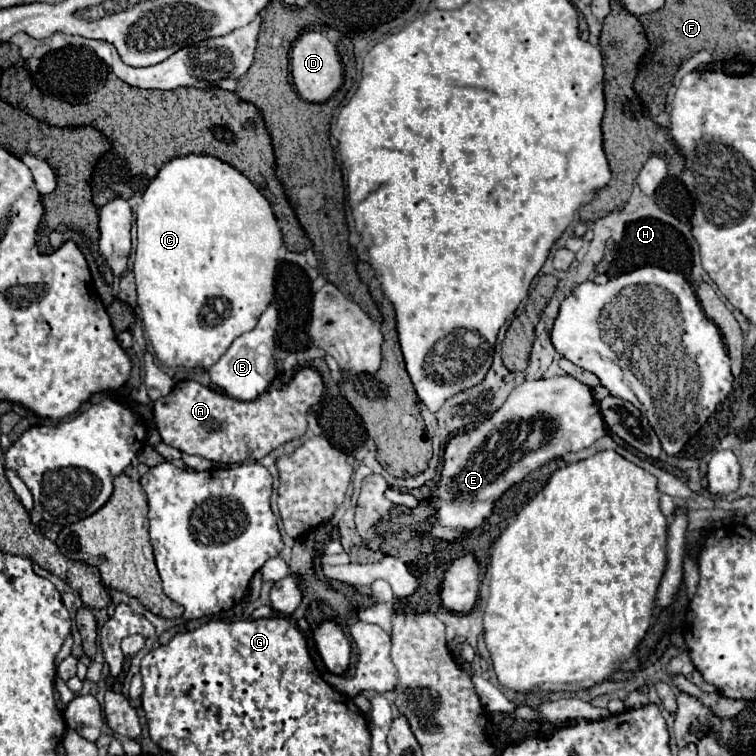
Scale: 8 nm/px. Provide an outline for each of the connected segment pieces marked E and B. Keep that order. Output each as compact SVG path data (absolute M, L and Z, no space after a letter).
M569 374L523 382L489 420L449 440L441 482L431 496L435 516L427 534L455 540L461 532L473 530L491 514L495 500L529 472L565 452L579 452L605 434L603 414L587 384Z
M271 304L263 312L263 316L259 318L255 330L239 336L231 344L231 348L221 356L221 360L209 368L211 382L235 400L249 402L249 400L259 398L278 375L273 356L273 351L276 348L275 330L277 330L277 324L279 324L279 314L277 314L275 304Z

